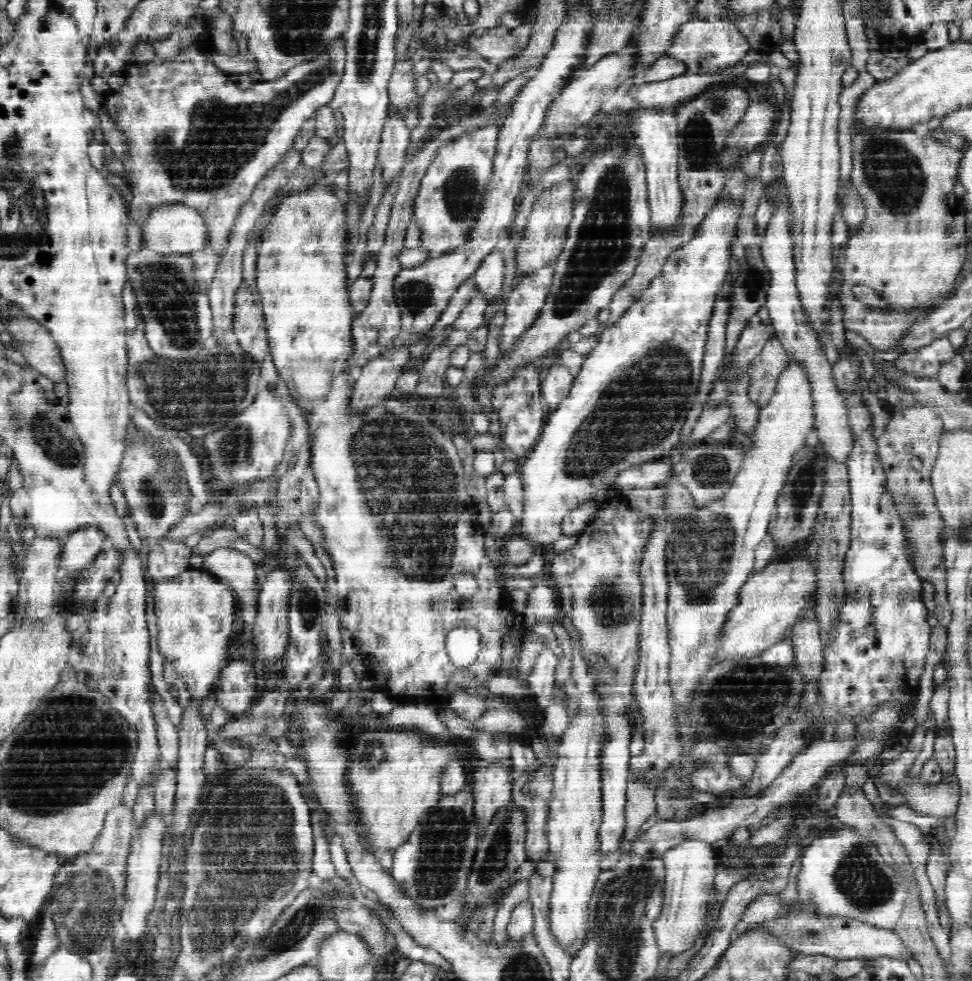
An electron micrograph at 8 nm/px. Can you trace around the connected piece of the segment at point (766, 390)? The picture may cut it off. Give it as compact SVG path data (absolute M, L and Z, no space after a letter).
M777 337L767 340L762 350L746 364L750 398L761 407L768 405L780 386L781 374L790 368L792 361Z

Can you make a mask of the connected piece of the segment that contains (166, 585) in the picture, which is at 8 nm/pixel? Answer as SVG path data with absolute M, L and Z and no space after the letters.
M189 568L173 578L155 582L153 592L155 594L159 652L165 657L166 664L176 670L192 696L198 700L202 699L212 691L221 669L228 663L231 656L228 644L235 639L232 632L232 621L237 606L234 589L228 581L210 572Z

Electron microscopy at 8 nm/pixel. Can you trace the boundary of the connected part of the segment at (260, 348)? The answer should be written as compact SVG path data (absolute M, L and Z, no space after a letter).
M245 286L240 288L235 297L238 310L231 337L240 341L246 353L257 355L261 363L269 350L263 311L255 306L252 293Z

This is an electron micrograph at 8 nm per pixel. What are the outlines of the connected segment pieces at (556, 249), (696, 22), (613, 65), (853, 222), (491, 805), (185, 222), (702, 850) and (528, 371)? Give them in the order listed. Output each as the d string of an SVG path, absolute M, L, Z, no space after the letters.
M568 180L563 185L560 183L544 189L533 203L522 236L514 248L515 272L519 278L542 266L548 266L548 262L554 263L562 252L572 218L572 183L572 180Z
M696 12L692 20L682 26L681 33L678 34L672 49L669 50L669 55L686 61L692 72L704 72L704 70L724 68L738 62L738 58L742 58L748 48L751 48L750 43L735 24L704 19L700 17L700 13Z
M633 48L626 51L625 55L611 52L603 56L596 64L586 70L576 71L562 88L560 95L550 104L544 114L544 120L536 137L540 141L559 141L562 134L574 132L576 128L586 124L589 120L599 114L602 104L607 102L615 93L616 89L630 78L630 58Z
M850 175L848 180L840 182L836 200L838 200L838 209L842 209L842 221L846 223L848 237L852 238L856 236L862 220L864 220L866 207L862 195L851 181Z
M493 765L486 770L478 768L472 786L474 823L476 834L481 837L498 811L512 803L510 771L506 772L502 766Z
M166 205L154 209L150 218L143 225L143 242L162 254L193 253L206 249L212 238L213 234L204 215L198 208L190 205Z
M688 841L665 852L666 881L665 913L656 923L655 940L661 958L676 958L696 946L702 934L708 913L708 902L712 898L715 876L721 866L714 845Z
M540 361L526 365L512 380L506 381L493 390L491 402L500 418L501 439L518 458L523 459L535 446L544 427L544 410L542 409L541 382L539 377Z

